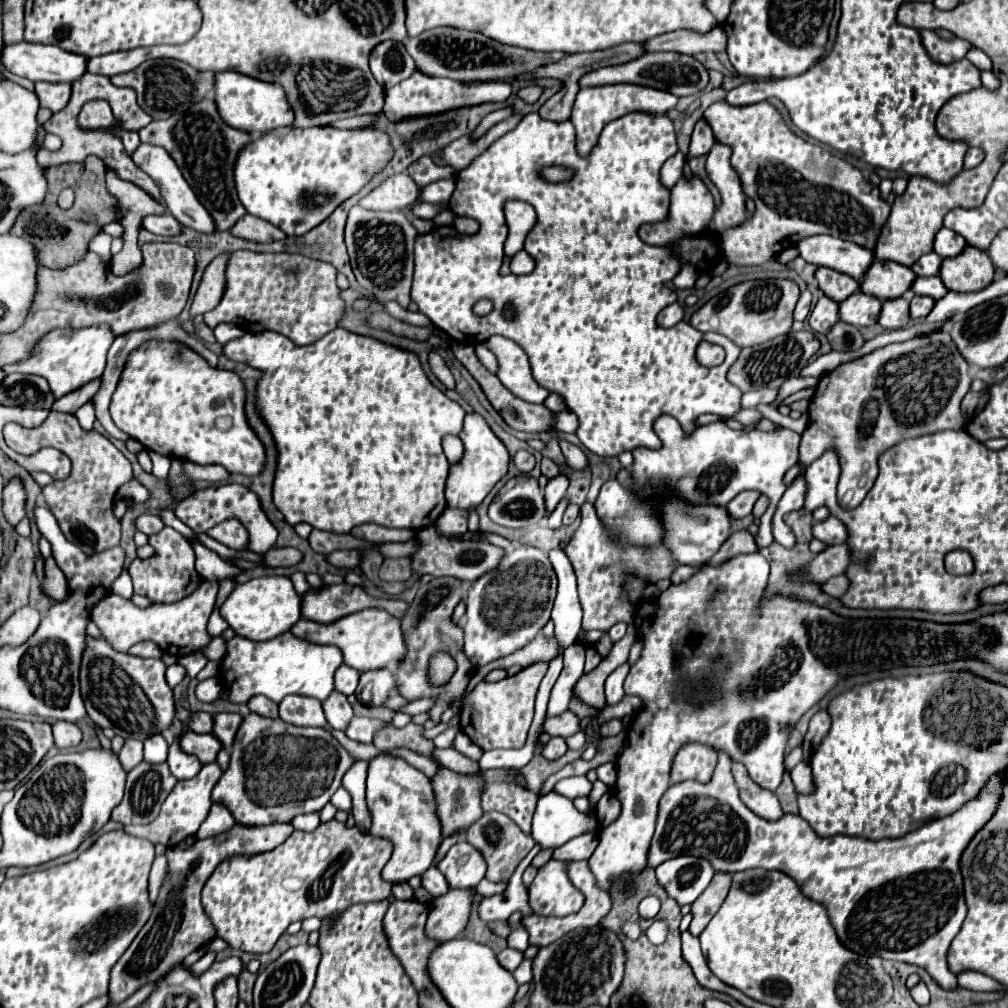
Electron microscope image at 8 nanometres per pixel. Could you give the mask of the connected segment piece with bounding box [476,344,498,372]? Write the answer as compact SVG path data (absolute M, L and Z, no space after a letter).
M484 344L476 346L476 354L478 354L480 362L482 362L490 372L498 372L498 360L496 360L496 356L494 356Z

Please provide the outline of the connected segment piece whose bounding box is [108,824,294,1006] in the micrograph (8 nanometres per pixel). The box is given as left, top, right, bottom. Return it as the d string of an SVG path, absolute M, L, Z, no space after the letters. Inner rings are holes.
M270 824L270 826L234 826L230 832L198 840L194 846L182 850L178 846L172 846L166 850L170 872L168 878L160 890L158 900L154 902L154 912L146 926L140 930L140 934L134 938L134 942L128 946L128 950L122 954L122 958L114 964L110 974L110 990L108 990L108 1006L116 1006L124 1000L128 1000L138 988L144 984L152 984L166 976L166 972L172 966L178 966L184 962L188 954L194 950L206 946L216 938L216 928L210 924L210 918L204 914L200 892L204 888L204 882L214 872L218 862L222 858L234 856L234 854L258 854L276 848L278 844L286 842L286 838L294 832L292 824Z

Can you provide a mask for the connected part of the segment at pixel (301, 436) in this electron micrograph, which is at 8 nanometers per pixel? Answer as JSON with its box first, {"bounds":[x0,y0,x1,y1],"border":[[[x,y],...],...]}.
{"bounds":[222,328,466,534],"border":[[[336,328],[336,330],[328,332],[320,342],[314,342],[314,344],[308,344],[308,346],[296,346],[286,336],[282,336],[278,332],[270,332],[270,330],[256,332],[256,334],[248,332],[242,338],[226,342],[222,346],[222,352],[224,352],[226,358],[230,358],[234,362],[244,362],[244,364],[250,364],[250,366],[264,372],[264,376],[260,378],[260,414],[262,414],[264,422],[268,424],[268,428],[272,430],[272,436],[274,436],[276,446],[278,446],[278,470],[276,470],[276,480],[274,480],[274,504],[286,516],[288,524],[294,526],[298,522],[308,522],[318,530],[348,534],[354,526],[360,526],[364,522],[374,522],[374,524],[388,526],[388,528],[420,530],[420,528],[432,526],[440,518],[440,514],[446,508],[444,484],[446,484],[446,476],[448,476],[448,470],[450,470],[450,464],[448,464],[448,460],[444,456],[444,450],[442,450],[442,438],[448,436],[448,434],[458,436],[462,432],[466,412],[458,402],[450,400],[444,392],[440,392],[428,380],[428,376],[422,370],[420,358],[414,352],[400,350],[398,346],[390,346],[386,342],[380,342],[378,338],[372,338],[372,336],[354,334],[354,332],[346,330],[346,328]]]}

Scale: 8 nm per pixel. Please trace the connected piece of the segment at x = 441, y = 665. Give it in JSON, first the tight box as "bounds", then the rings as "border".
{"bounds":[430,654,454,684],"border":[[[438,654],[430,662],[430,678],[434,684],[444,684],[450,678],[452,670],[454,670],[454,662],[446,654]]]}

